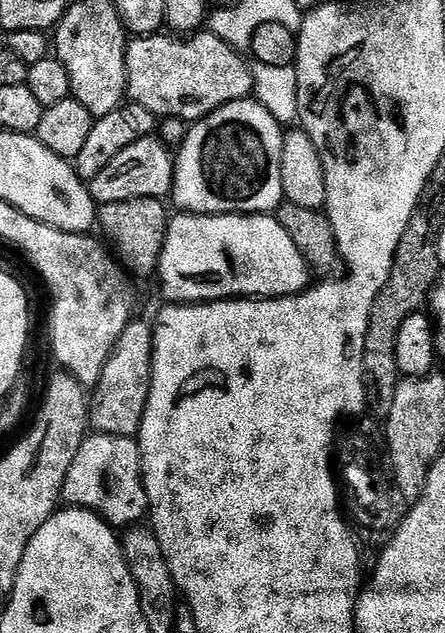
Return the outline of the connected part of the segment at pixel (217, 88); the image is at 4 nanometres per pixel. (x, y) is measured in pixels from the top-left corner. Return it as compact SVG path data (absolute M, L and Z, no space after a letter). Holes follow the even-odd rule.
M210 29L181 37L157 33L129 38L126 49L127 98L164 119L181 119L187 125L205 119L214 109L253 94L253 68L236 48ZM248 63L249 67L248 67Z

